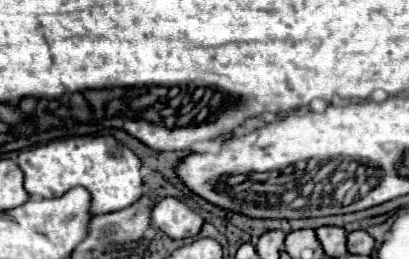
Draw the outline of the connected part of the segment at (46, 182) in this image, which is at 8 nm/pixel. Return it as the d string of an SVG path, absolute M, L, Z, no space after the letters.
M111 135L64 137L37 145L19 153L19 167L25 173L25 191L29 197L61 197L71 187L85 187L93 201L99 201L99 211L89 215L103 215L131 207L143 197L141 161L129 149L119 145Z

